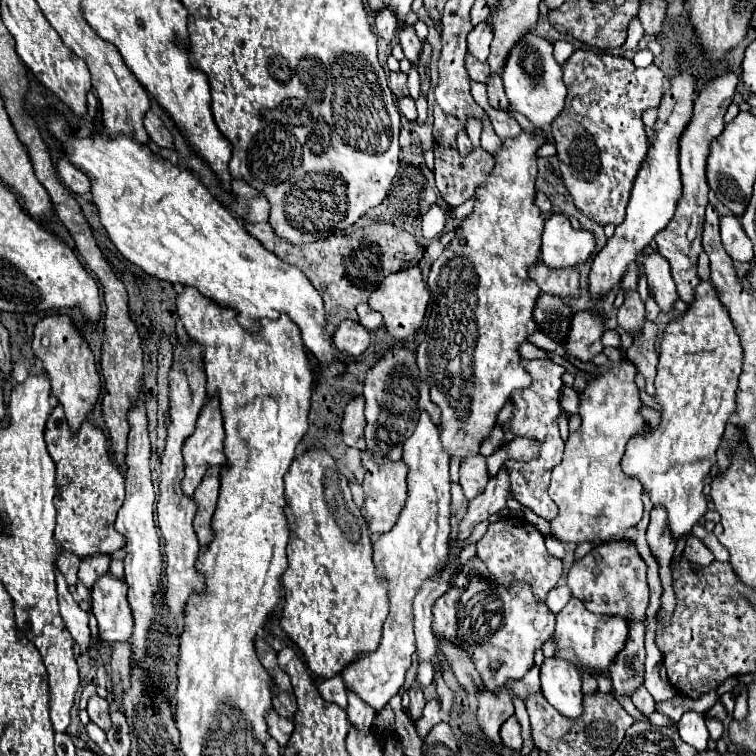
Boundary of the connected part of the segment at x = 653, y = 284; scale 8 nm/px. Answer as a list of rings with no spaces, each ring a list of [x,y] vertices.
[[[639,251],[635,263],[643,267],[649,279],[649,291],[655,297],[661,311],[673,311],[673,303],[679,299],[679,295],[675,289],[675,281],[669,273],[669,263],[665,263],[665,259],[661,259],[661,255],[657,253],[645,255],[643,251]]]

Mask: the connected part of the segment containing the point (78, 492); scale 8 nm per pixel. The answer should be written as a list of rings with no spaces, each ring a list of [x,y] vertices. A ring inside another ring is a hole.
[[[57,405],[47,419],[45,443],[57,467],[57,543],[79,559],[91,555],[113,555],[115,551],[125,547],[125,539],[121,539],[121,535],[117,535],[115,531],[115,515],[125,499],[123,477],[117,465],[109,459],[109,441],[103,431],[85,421],[79,435],[71,435],[63,409],[61,405]]]

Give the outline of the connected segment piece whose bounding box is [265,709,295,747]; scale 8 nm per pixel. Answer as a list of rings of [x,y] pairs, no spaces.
[[[273,709],[265,713],[265,721],[267,721],[267,727],[269,727],[271,737],[273,737],[281,747],[285,747],[287,741],[289,741],[289,737],[291,737],[291,733],[293,733],[293,727],[295,727],[293,721],[287,719],[287,723],[285,723],[285,719],[279,717]]]

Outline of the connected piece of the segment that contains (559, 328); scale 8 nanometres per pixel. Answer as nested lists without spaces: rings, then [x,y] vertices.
[[[541,293],[537,297],[537,303],[533,307],[533,321],[541,333],[551,335],[551,339],[561,347],[565,347],[565,339],[571,329],[571,317],[573,313],[561,297],[549,293]]]

